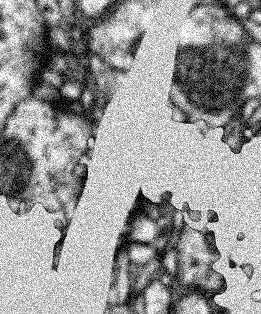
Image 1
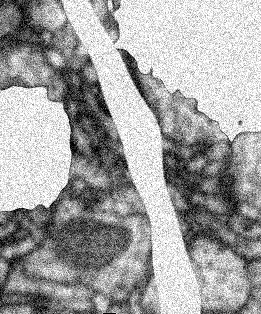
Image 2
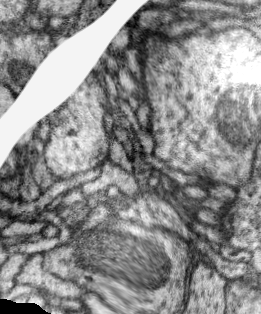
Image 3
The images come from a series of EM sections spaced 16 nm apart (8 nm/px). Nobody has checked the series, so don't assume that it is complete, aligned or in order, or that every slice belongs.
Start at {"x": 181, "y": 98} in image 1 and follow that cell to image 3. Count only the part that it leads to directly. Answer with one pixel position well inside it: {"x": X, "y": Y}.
{"x": 151, "y": 284}

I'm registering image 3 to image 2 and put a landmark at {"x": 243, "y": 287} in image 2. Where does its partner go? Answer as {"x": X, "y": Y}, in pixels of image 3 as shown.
{"x": 221, "y": 307}

